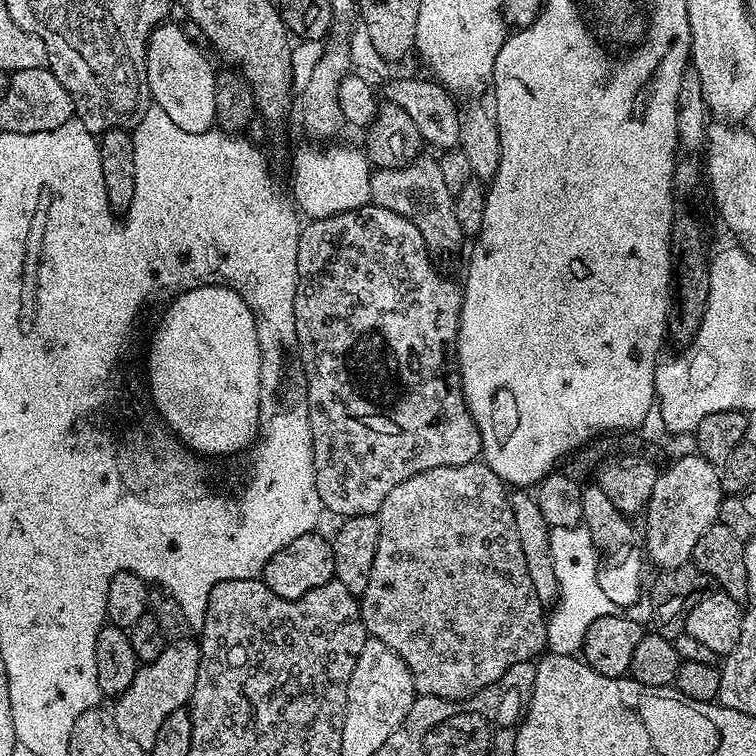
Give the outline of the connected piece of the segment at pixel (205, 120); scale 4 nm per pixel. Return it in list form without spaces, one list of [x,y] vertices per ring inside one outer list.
[[[165,22],[156,25],[148,35],[146,50],[146,78],[148,95],[155,107],[166,110],[174,126],[182,126],[190,134],[202,134],[216,124],[216,72],[197,41],[189,40],[178,23]]]

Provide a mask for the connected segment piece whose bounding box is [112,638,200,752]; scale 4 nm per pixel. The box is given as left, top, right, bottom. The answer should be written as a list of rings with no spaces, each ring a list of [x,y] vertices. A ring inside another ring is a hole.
[[[188,638],[183,642],[167,645],[154,662],[137,667],[134,680],[125,692],[115,699],[115,706],[112,706],[118,730],[145,752],[150,752],[163,719],[174,710],[185,707],[191,699],[199,665],[199,643]]]

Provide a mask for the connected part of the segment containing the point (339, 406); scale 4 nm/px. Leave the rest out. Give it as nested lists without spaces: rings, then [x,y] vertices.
[[[371,202],[361,208],[305,223],[300,229],[294,326],[300,347],[300,361],[308,383],[308,417],[314,450],[314,478],[321,505],[327,511],[329,508],[339,518],[379,513],[382,502],[386,502],[386,494],[390,494],[390,490],[394,490],[398,482],[406,482],[406,478],[422,470],[434,470],[438,466],[471,464],[481,455],[480,431],[464,400],[460,369],[456,366],[456,339],[460,325],[460,307],[464,301],[462,288],[450,277],[440,276],[439,270],[432,263],[434,257],[428,251],[426,238],[422,238],[422,230],[418,230],[418,226],[410,222],[410,218],[402,218],[402,214],[394,214],[394,210],[386,210]]]

